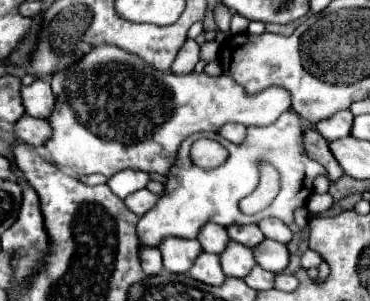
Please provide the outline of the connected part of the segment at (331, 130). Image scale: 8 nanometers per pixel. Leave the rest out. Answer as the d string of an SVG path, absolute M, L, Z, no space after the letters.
M339 110L335 112L331 118L325 118L317 124L317 130L319 134L325 138L325 140L339 140L339 138L345 138L349 136L351 132L351 124L353 124L353 114L351 110Z

